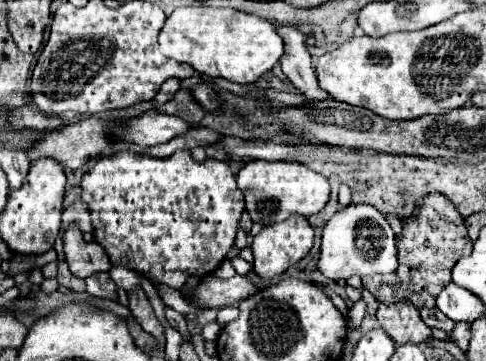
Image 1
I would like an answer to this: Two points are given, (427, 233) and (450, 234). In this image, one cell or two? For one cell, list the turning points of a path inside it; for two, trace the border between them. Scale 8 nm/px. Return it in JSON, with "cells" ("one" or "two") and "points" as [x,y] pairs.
{"cells":"one","points":[[439,233]]}

